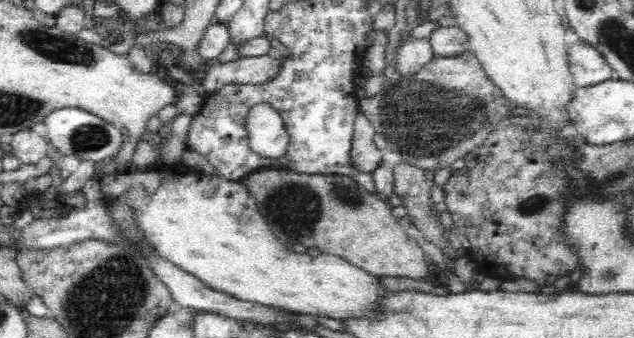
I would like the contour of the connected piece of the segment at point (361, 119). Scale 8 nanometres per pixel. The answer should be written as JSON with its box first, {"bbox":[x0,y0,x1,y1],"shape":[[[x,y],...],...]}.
{"bbox":[352,105,388,174],"shape":[[[359,105],[357,107],[357,114],[355,117],[354,124],[354,133],[352,135],[352,164],[358,168],[360,171],[364,171],[366,173],[371,174],[373,171],[376,171],[378,167],[380,167],[380,163],[384,161],[384,155],[388,152],[387,150],[380,150],[380,148],[376,147],[374,144],[375,130],[370,121],[370,118],[366,117],[366,114],[362,112],[362,106]]]}

